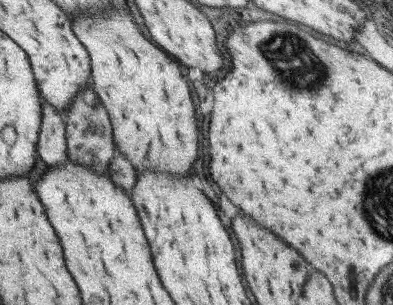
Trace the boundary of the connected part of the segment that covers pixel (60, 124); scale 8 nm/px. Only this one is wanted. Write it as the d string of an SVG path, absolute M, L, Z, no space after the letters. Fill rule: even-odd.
M41 98L42 117L39 133L39 157L46 167L63 165L68 161L66 146L66 123L64 116L45 99Z

